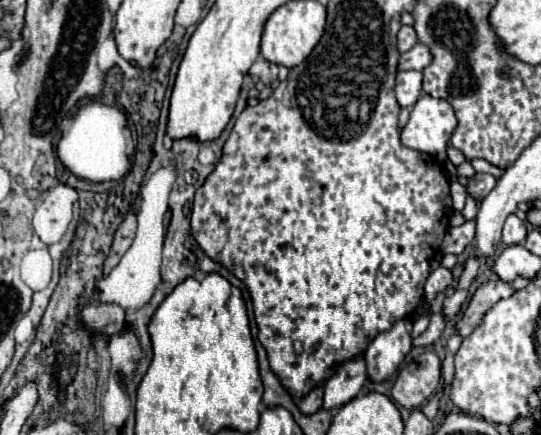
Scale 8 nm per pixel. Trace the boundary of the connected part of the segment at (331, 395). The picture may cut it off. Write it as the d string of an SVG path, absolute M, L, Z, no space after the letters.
M363 357L343 363L335 371L335 375L325 383L323 407L327 407L327 411L331 411L331 409L337 409L339 405L351 401L363 387L365 379L367 379L367 373L365 373Z

